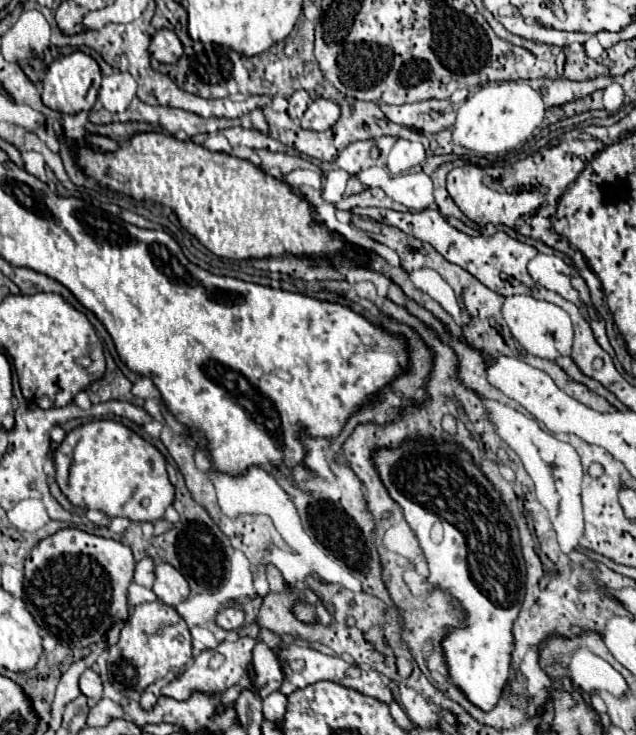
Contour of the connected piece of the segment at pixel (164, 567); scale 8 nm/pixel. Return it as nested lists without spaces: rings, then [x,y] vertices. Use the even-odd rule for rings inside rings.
[[[157,563],[155,575],[157,579],[155,579],[153,591],[165,605],[175,607],[189,597],[189,583],[173,565]]]

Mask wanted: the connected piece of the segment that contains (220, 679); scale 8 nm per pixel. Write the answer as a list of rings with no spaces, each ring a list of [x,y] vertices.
[[[241,637],[237,643],[231,641],[223,641],[219,643],[219,647],[215,649],[207,649],[203,651],[185,671],[181,677],[169,681],[165,685],[165,689],[161,691],[165,697],[173,697],[177,701],[187,699],[193,691],[203,691],[203,693],[223,693],[227,691],[231,685],[237,685],[241,681],[241,677],[245,675],[247,663],[251,661],[251,651],[255,647],[255,639],[251,637]]]

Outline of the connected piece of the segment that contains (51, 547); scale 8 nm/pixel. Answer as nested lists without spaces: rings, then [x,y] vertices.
[[[67,527],[41,539],[25,561],[23,601],[49,635],[69,647],[97,643],[115,621],[127,619],[127,587],[133,581],[135,559],[129,547]]]

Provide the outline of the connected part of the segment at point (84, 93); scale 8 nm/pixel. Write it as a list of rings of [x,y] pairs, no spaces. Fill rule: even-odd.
[[[75,51],[71,55],[55,59],[47,67],[45,79],[41,83],[41,97],[49,109],[75,115],[79,111],[91,111],[93,109],[97,95],[99,95],[99,87],[101,87],[101,69],[99,69],[97,61],[93,57],[81,53],[81,51]]]

